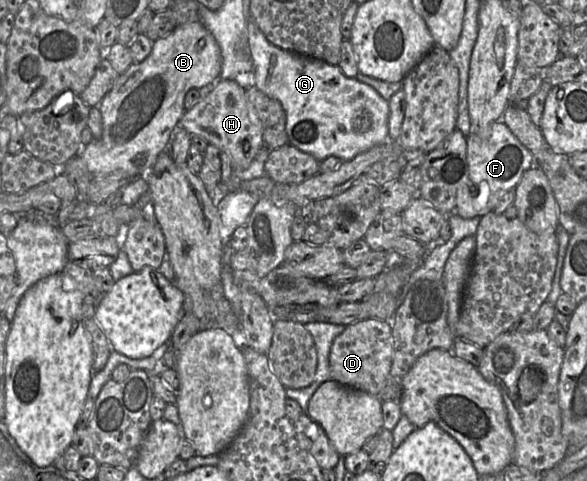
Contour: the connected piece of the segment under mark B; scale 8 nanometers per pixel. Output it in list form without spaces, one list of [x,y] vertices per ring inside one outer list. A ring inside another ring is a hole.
[[[201,22],[177,26],[167,37],[153,42],[150,54],[140,63],[131,64],[120,74],[112,89],[99,104],[102,116],[102,137],[82,147],[80,156],[93,177],[114,172],[145,177],[156,163],[158,155],[167,150],[171,135],[185,112],[184,98],[190,89],[200,89],[220,78],[221,52],[215,37]]]

